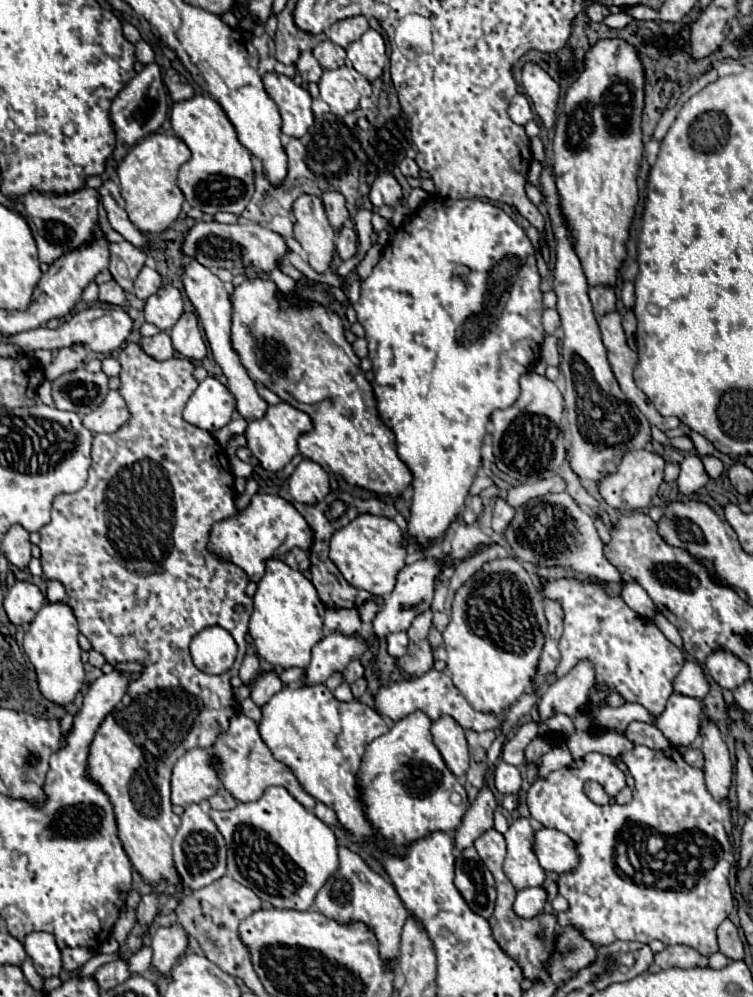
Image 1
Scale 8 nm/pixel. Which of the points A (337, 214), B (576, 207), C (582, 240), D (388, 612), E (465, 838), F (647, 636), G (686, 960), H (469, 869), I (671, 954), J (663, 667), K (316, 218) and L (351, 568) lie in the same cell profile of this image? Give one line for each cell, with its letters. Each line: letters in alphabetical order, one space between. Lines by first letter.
A
B C
D
E
F J
G I
H
K
L

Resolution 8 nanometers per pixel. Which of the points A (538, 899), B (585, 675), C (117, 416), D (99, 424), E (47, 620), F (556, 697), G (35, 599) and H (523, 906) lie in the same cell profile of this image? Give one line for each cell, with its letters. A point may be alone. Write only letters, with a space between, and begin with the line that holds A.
A H
B F
C D
E
G

